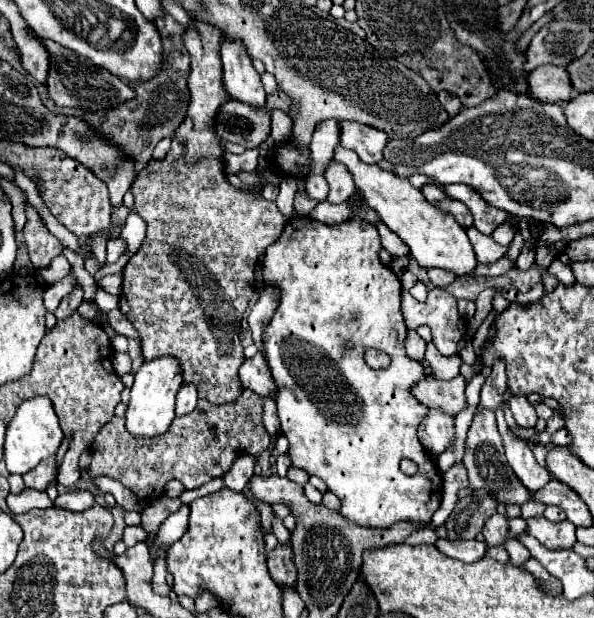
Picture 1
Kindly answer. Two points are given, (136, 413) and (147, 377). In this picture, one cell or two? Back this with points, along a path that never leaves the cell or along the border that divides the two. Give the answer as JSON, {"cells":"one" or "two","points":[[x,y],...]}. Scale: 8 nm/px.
{"cells":"one","points":[[140,391]]}

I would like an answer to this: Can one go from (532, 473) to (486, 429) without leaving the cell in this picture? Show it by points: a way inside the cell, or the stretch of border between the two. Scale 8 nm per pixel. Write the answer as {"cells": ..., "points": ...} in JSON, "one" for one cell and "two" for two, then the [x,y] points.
{"cells":"two","points":[[495,411],[498,429],[504,440],[507,462],[515,473],[516,479],[519,479],[520,483],[533,494]]}

